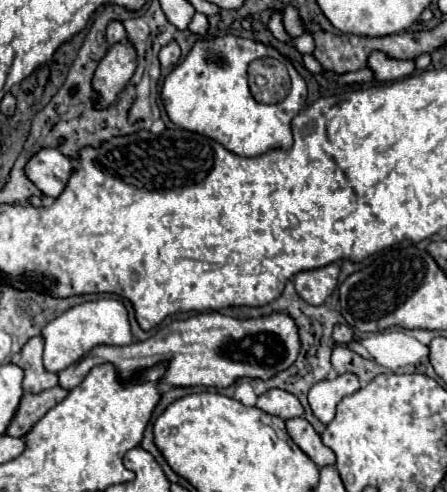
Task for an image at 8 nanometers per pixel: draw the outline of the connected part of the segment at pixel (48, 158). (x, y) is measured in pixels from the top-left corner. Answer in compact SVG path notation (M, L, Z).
M41 149L25 167L27 177L43 191L43 195L55 199L67 187L73 173L71 159L57 149Z

